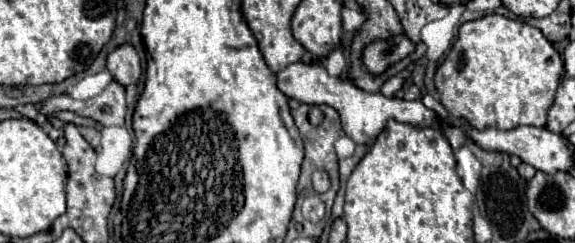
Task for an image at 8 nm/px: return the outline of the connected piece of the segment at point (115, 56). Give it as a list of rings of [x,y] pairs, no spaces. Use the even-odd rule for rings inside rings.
[[[126,43],[126,45],[120,45],[118,49],[114,49],[114,51],[108,55],[106,69],[110,71],[112,79],[114,79],[116,83],[120,83],[122,87],[136,85],[138,79],[140,79],[140,73],[142,73],[138,53],[136,53],[134,47],[128,45],[128,43]]]

